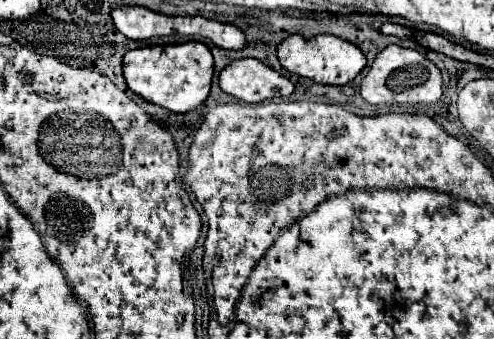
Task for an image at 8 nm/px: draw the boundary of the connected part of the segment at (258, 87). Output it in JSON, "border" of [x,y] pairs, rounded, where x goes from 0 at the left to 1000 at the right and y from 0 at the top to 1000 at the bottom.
{"border":[[[518,171],[466,183],[445,212],[445,260],[502,307],[543,289],[579,289],[595,271],[595,248]]]}

